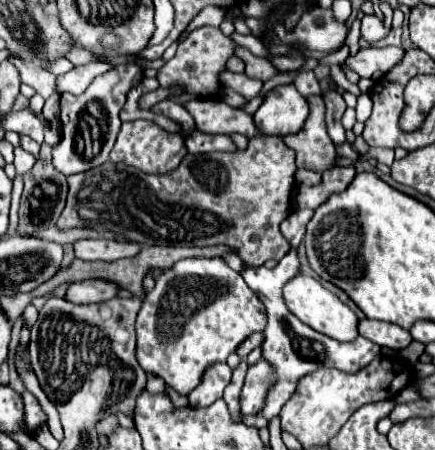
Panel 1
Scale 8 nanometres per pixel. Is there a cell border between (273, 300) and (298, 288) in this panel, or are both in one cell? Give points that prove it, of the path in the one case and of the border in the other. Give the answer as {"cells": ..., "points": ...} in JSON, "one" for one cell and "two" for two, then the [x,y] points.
{"cells":"two","points":[[300,273],[285,284],[282,293],[289,312],[310,327]]}

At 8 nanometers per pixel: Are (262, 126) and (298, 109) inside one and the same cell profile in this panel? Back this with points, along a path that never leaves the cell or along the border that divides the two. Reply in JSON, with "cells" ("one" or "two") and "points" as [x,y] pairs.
{"cells":"one","points":[[298,110]]}

